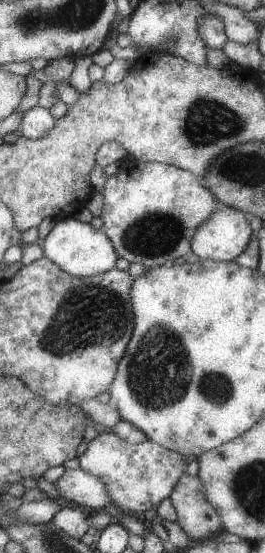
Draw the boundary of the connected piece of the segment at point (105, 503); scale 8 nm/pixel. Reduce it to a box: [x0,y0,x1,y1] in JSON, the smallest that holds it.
[52,469,113,512]

